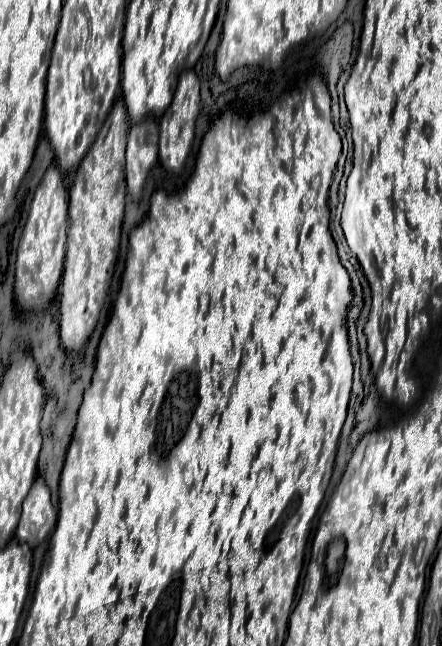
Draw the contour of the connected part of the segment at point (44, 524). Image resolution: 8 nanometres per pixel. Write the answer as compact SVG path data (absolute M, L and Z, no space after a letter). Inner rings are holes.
M38 477L24 499L22 517L16 529L16 539L30 547L40 545L56 527L58 513L50 501L50 489L44 479Z

